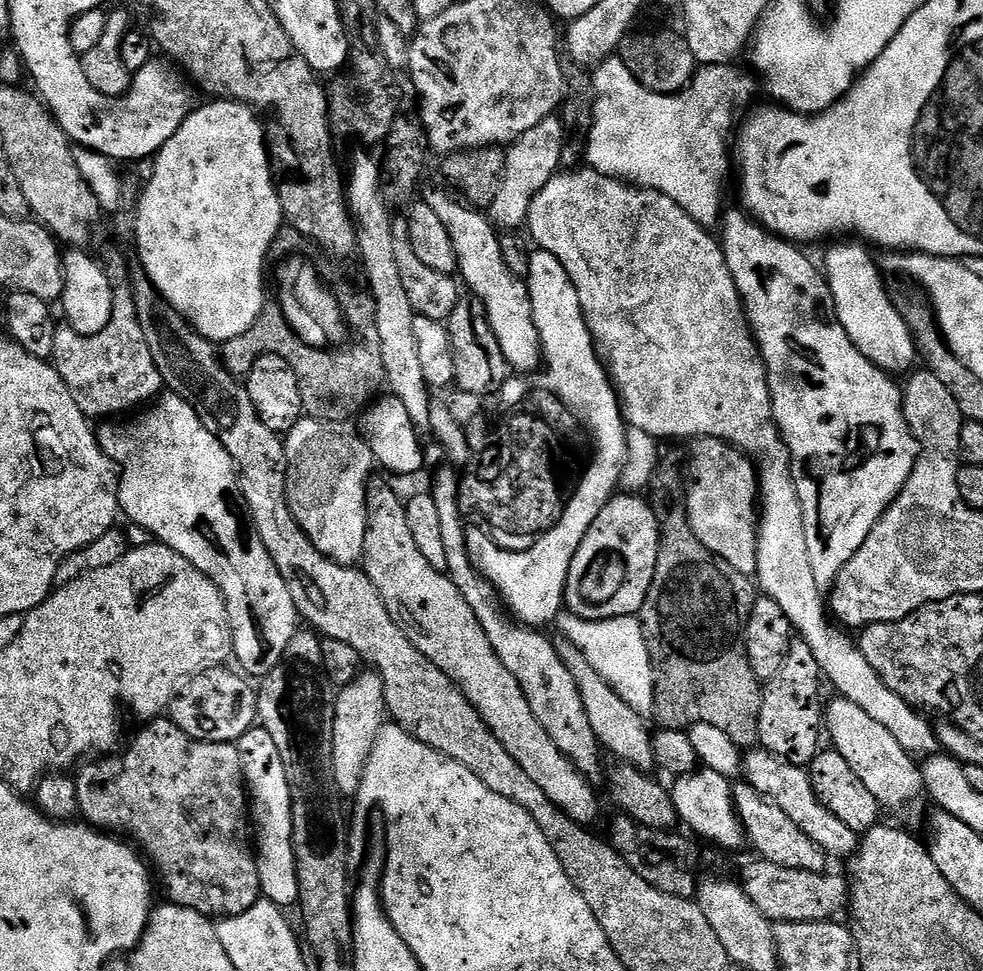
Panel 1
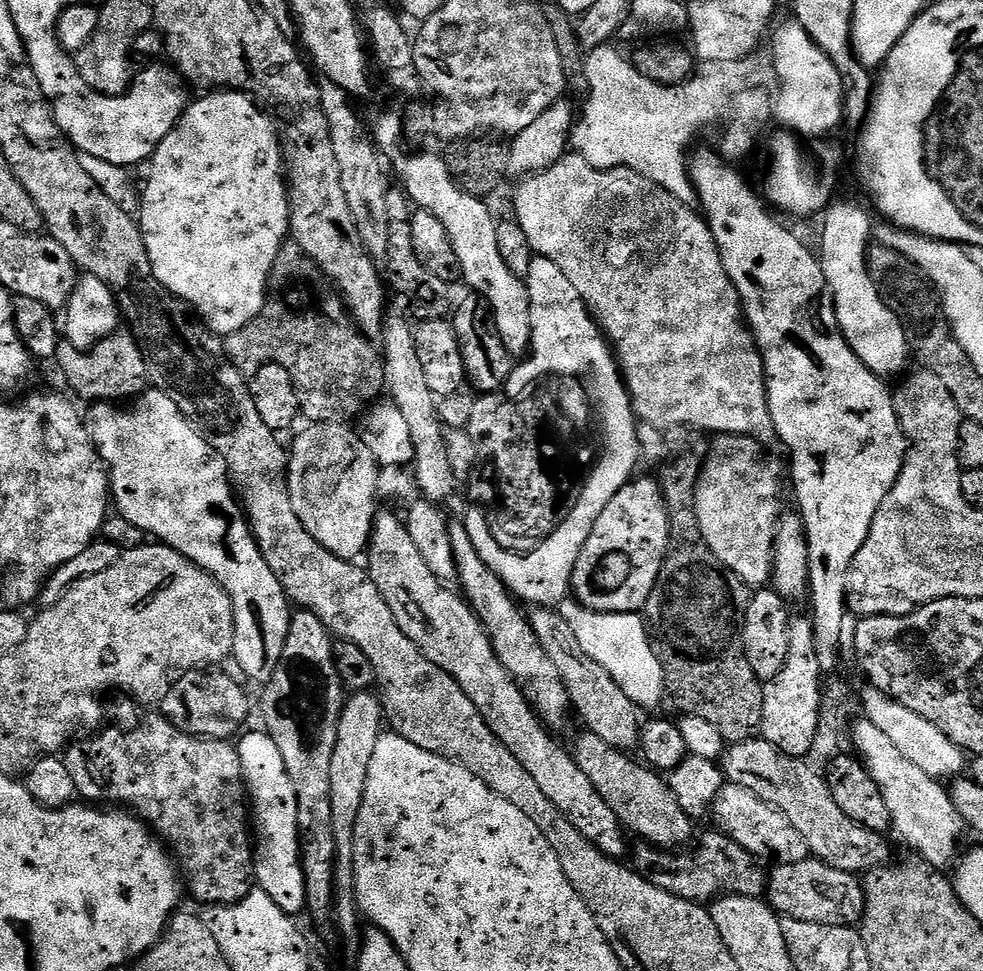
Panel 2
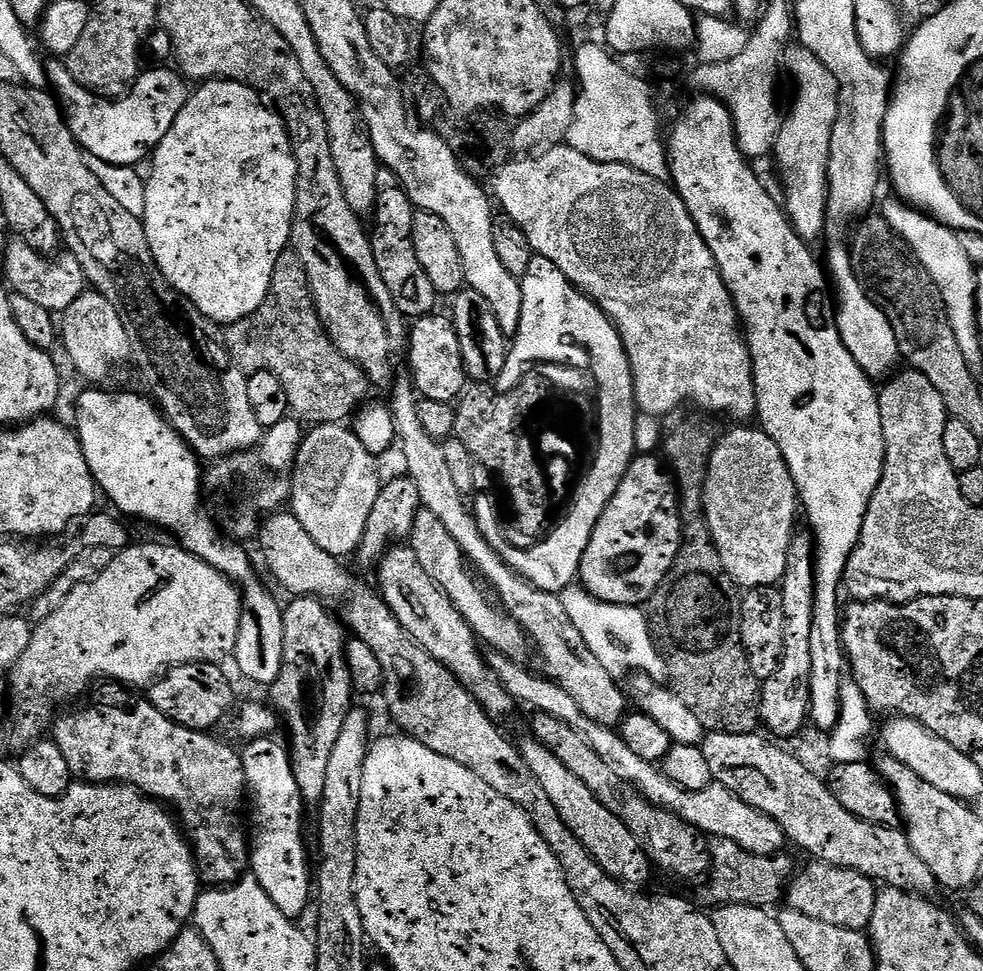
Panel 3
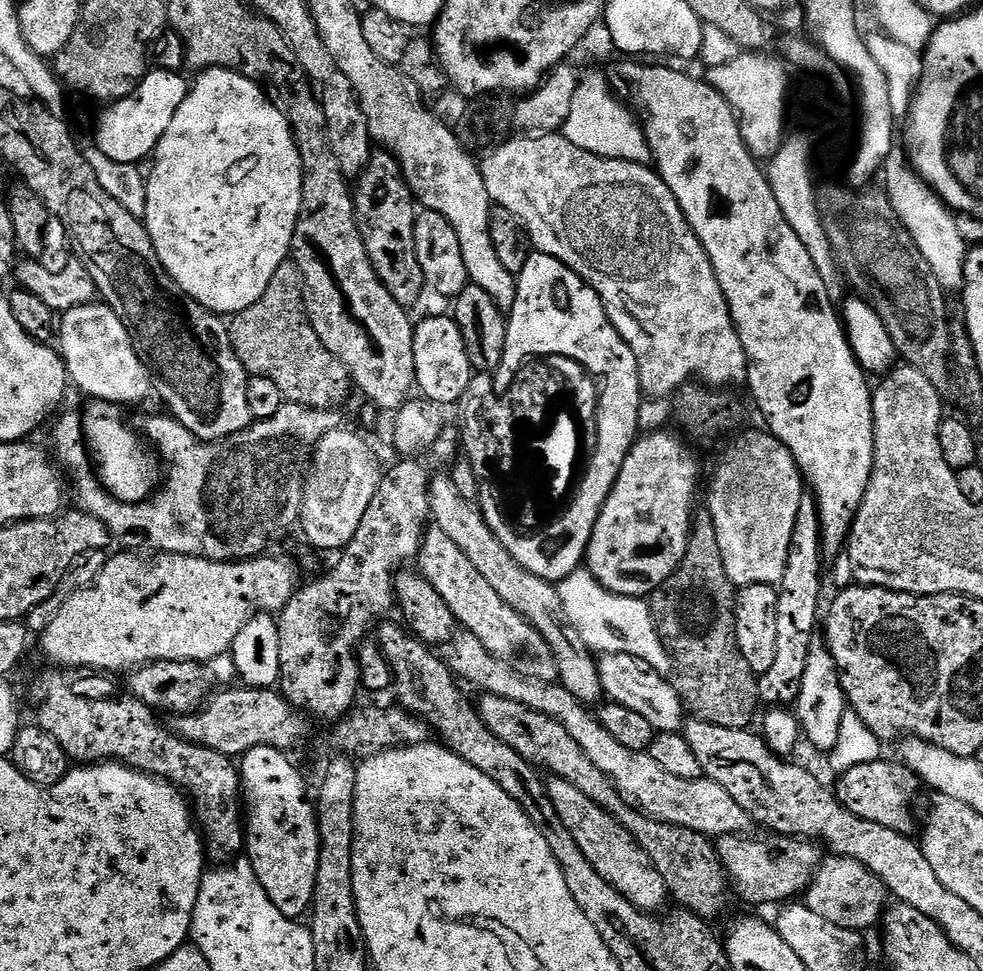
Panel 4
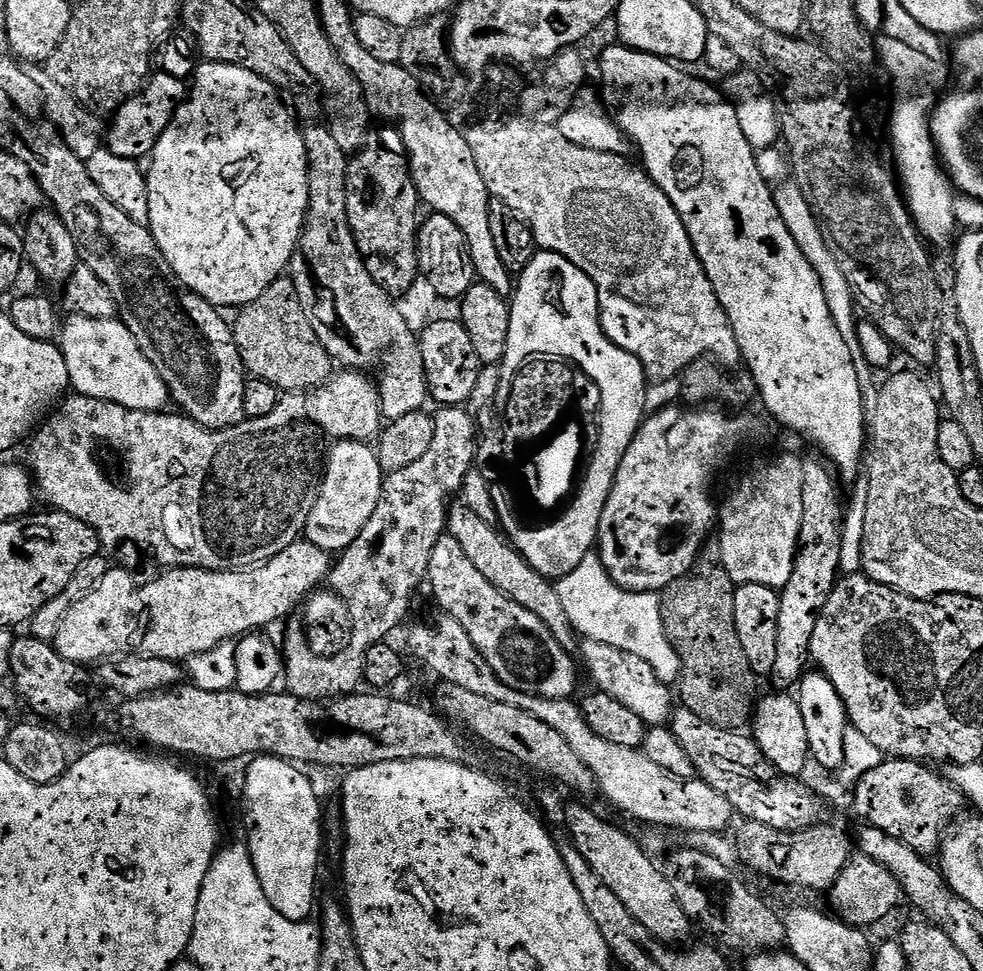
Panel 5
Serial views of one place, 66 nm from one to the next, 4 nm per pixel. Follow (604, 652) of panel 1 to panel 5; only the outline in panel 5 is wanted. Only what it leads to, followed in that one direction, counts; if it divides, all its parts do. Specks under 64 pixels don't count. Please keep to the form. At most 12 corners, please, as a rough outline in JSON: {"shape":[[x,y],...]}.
{"shape":[[589,554],[555,581],[577,637],[680,679],[655,592],[627,592]]}

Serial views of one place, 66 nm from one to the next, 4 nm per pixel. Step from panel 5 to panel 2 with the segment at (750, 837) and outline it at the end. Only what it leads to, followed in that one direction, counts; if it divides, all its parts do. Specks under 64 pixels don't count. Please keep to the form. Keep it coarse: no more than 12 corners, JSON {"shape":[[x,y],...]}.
{"shape":[[719,830],[693,852],[637,843],[631,863],[695,904],[760,898],[757,857]]}

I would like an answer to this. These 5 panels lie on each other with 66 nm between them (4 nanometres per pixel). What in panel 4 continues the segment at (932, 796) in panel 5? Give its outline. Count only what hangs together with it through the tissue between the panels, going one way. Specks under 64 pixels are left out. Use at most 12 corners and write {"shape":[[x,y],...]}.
{"shape":[[881,758],[846,770],[836,799],[915,837],[920,779]]}

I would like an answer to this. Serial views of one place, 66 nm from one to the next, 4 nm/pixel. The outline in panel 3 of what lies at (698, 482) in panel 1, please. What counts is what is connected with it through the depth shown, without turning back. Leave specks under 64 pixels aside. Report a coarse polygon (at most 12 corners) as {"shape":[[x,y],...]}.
{"shape":[[730,427],[704,516],[741,589],[779,585],[800,493],[778,442]]}

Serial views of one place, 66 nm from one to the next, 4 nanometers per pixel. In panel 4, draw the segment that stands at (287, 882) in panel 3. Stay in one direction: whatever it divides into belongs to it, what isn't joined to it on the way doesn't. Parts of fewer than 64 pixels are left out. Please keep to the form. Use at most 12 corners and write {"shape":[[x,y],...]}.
{"shape":[[287,751],[239,757],[246,859],[289,918],[312,906],[320,835]]}

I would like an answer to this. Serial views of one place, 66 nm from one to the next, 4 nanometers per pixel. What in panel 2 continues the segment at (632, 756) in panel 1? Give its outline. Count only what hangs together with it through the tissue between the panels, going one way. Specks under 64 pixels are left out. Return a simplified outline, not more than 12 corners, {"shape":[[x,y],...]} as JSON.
{"shape":[[558,610],[527,617],[583,727],[621,750],[642,710],[582,650]]}

